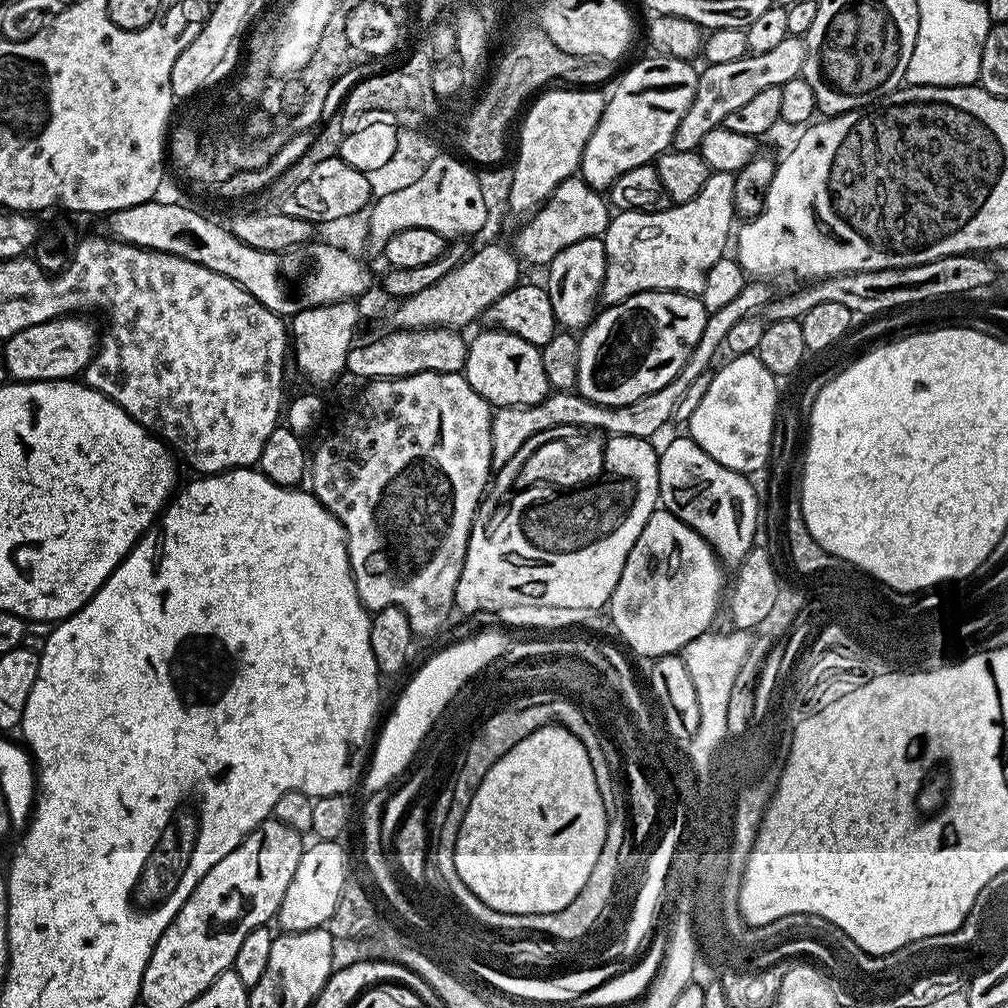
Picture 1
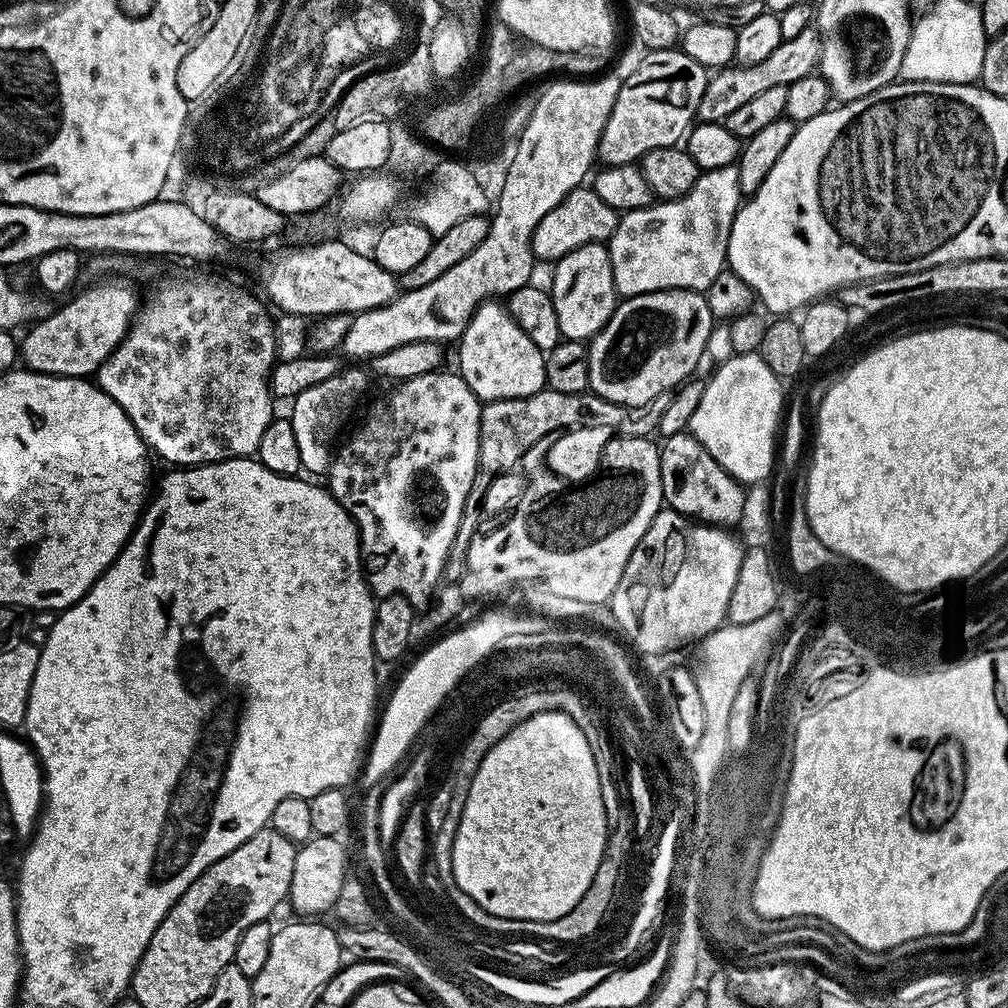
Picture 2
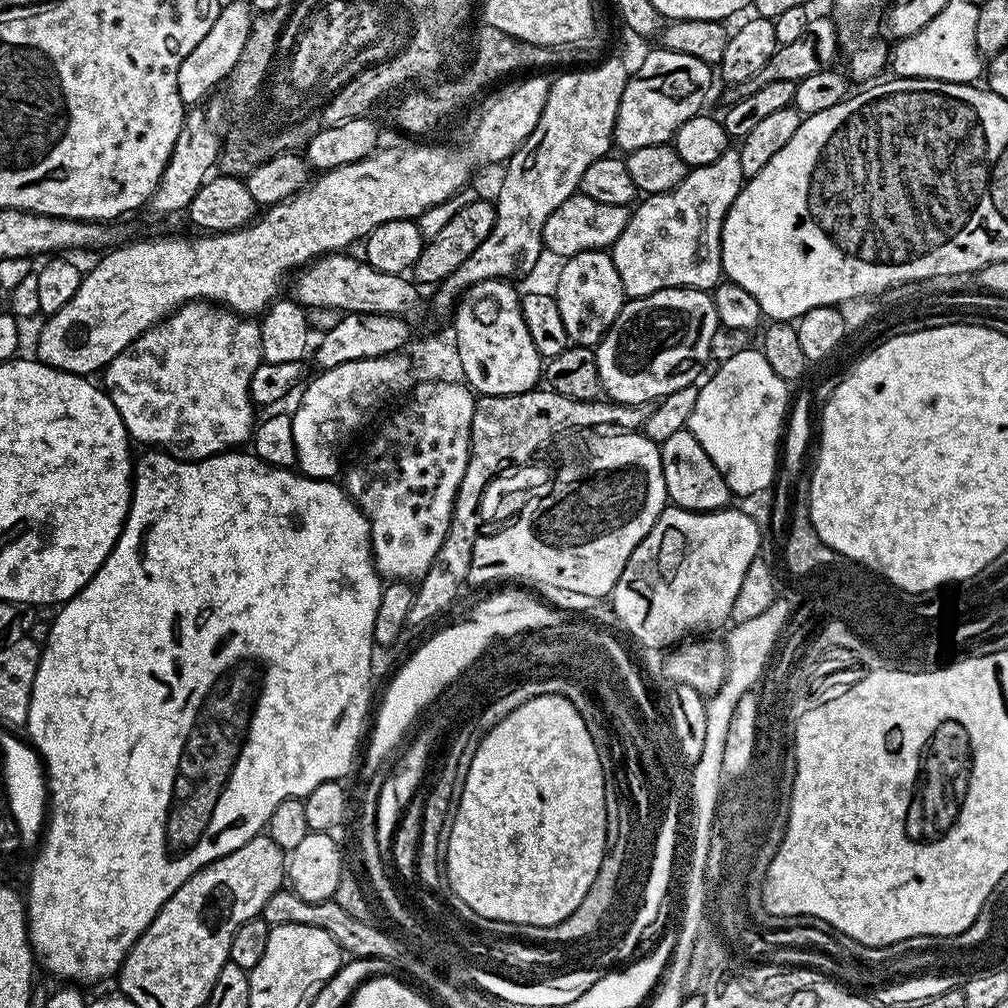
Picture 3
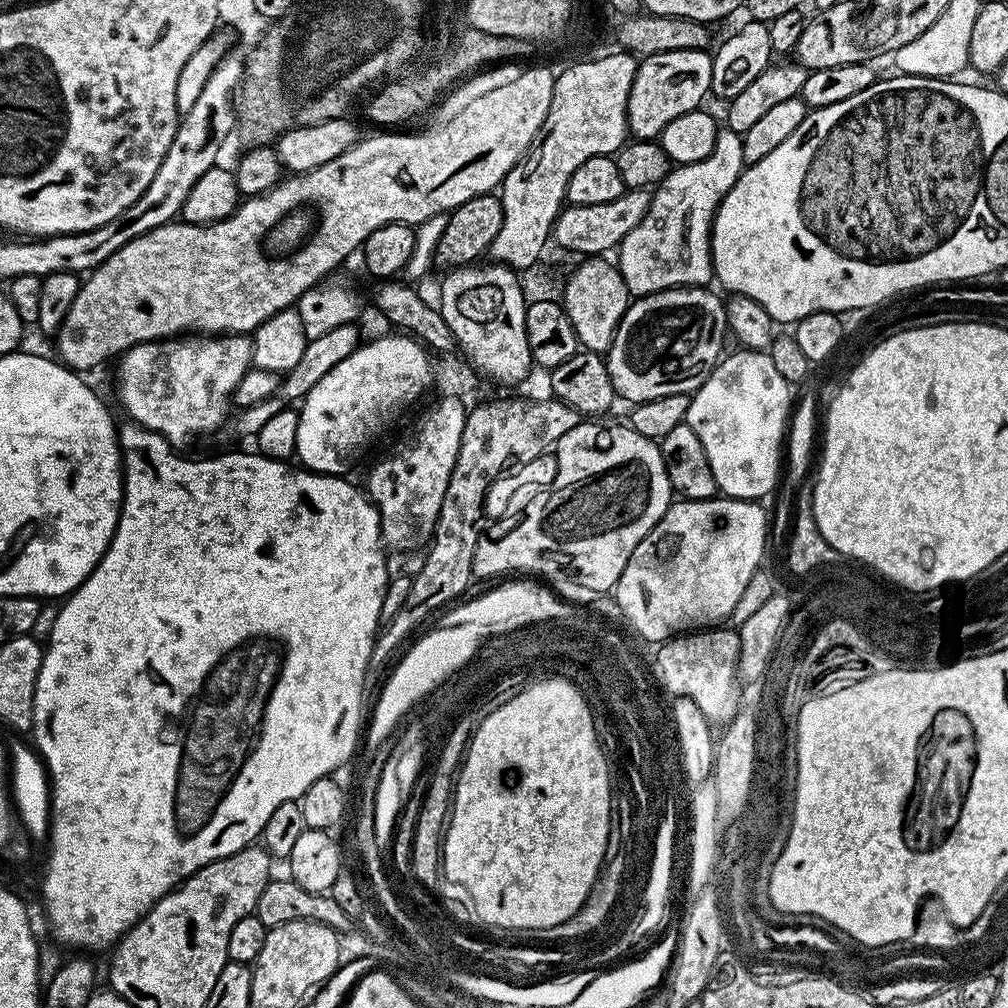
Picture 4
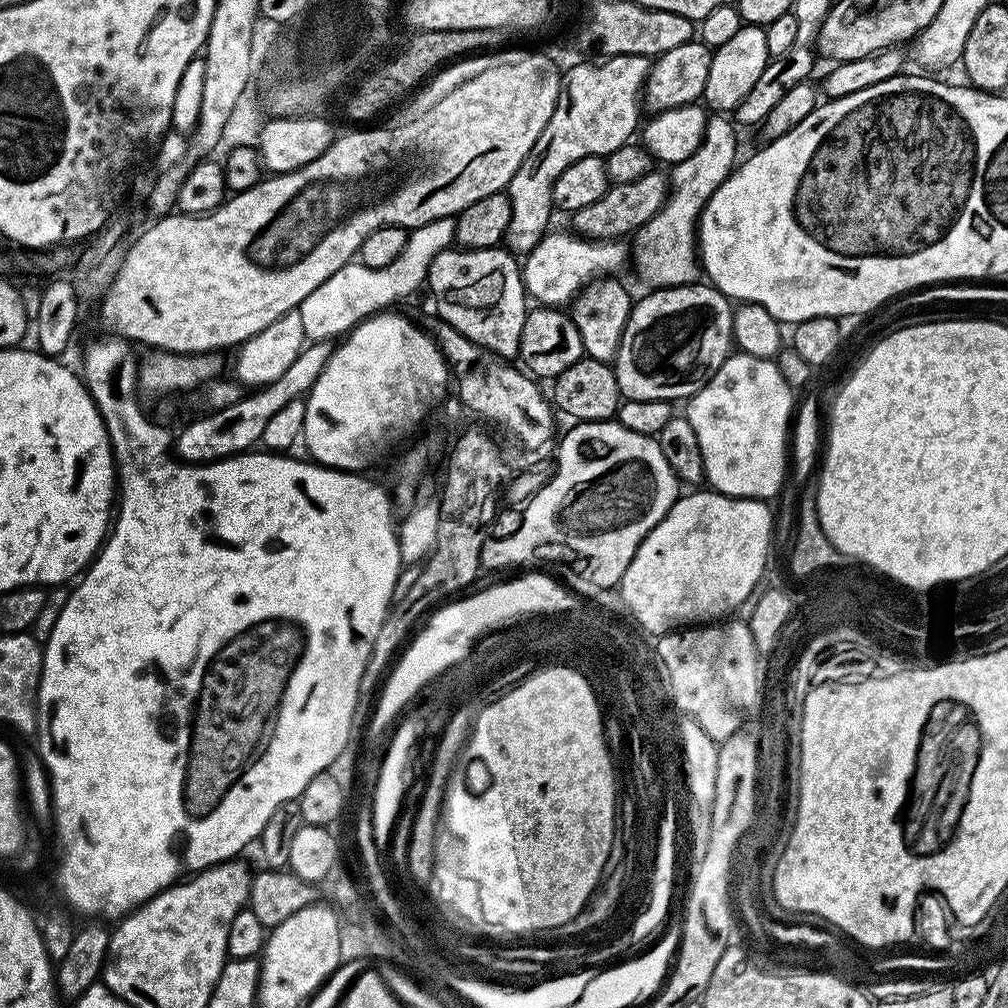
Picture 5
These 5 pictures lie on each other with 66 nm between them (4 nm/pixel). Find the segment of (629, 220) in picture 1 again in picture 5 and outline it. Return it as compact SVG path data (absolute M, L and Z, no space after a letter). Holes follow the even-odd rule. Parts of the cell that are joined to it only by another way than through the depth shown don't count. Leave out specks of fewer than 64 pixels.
M709 115L698 150L671 169L668 199L658 214L637 228L631 237L631 263L636 263L637 274L649 284L649 289L677 288L679 284L695 284L701 279L702 265L698 255L700 215L704 213L706 202L710 202L714 190L726 182L738 163L736 131L737 125L727 115Z

